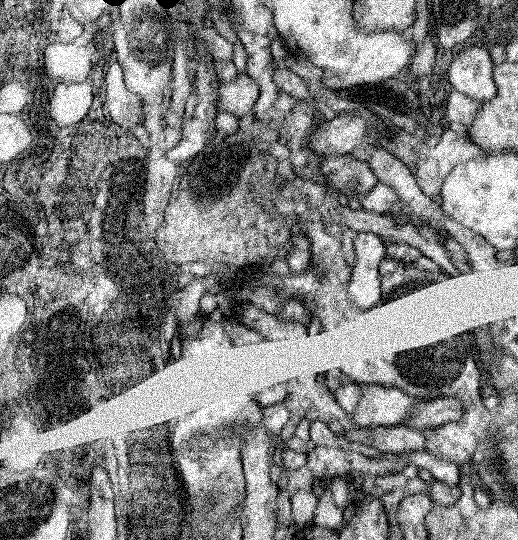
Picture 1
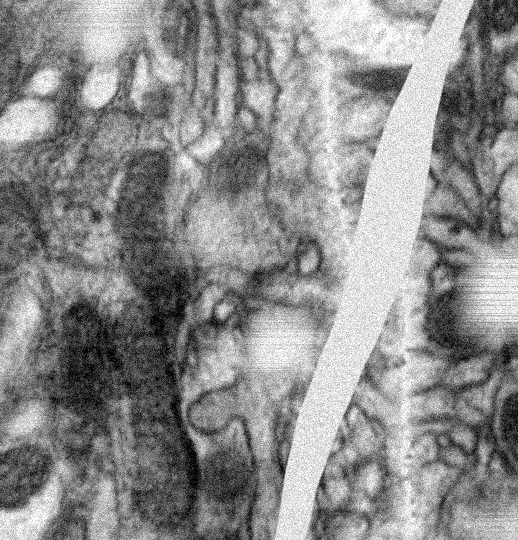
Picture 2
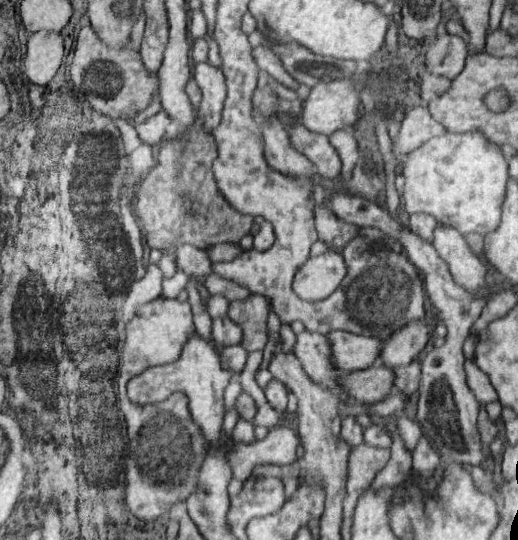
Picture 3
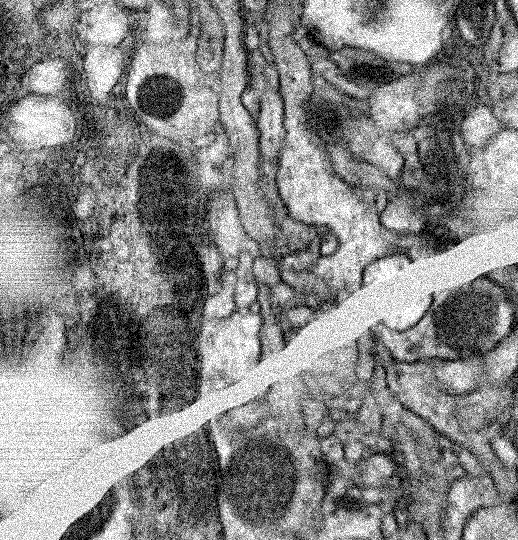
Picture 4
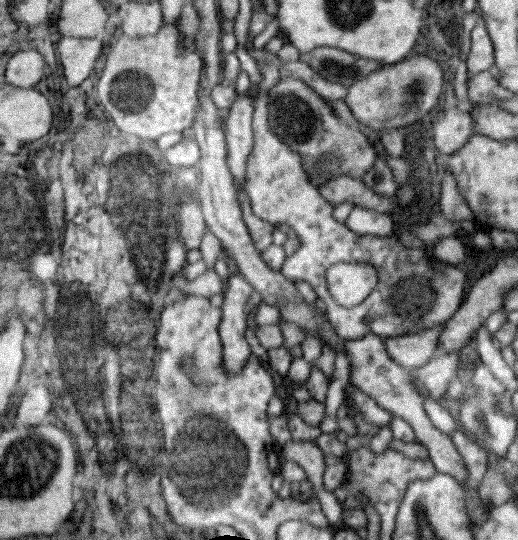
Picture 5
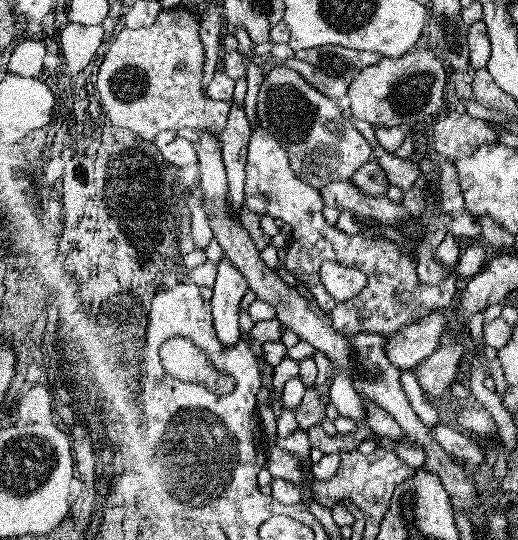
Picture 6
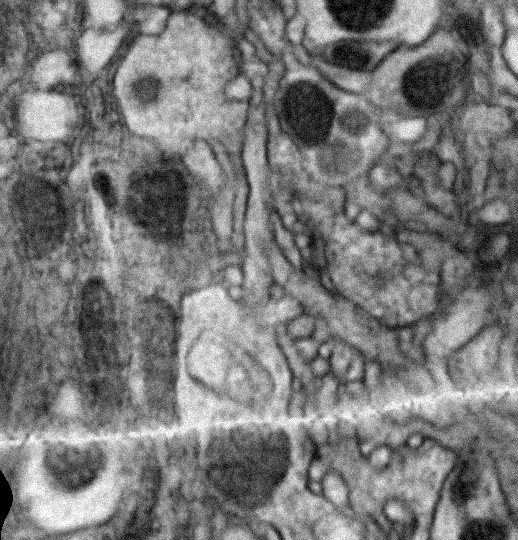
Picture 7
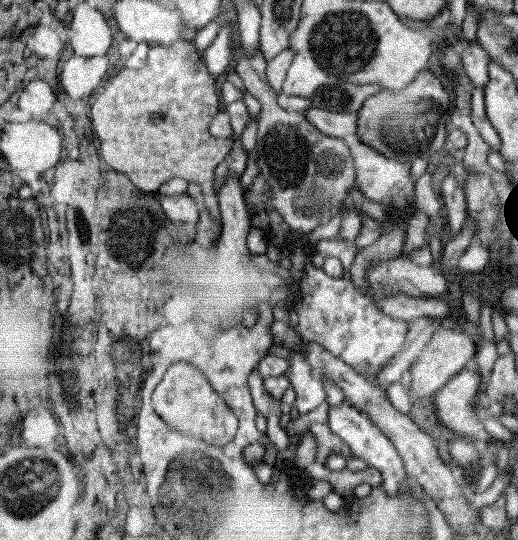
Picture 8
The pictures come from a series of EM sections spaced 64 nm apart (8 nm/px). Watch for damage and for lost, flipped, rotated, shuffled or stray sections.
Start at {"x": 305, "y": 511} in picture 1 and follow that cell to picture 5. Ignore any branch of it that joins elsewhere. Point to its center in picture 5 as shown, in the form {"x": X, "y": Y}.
{"x": 279, "y": 427}

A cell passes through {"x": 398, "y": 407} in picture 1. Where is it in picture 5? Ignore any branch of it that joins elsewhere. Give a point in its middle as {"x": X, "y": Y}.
{"x": 412, "y": 352}

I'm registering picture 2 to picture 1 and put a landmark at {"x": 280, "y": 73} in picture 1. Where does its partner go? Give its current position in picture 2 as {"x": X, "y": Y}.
{"x": 303, "y": 69}

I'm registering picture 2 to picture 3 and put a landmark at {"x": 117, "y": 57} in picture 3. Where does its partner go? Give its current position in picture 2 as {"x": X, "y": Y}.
{"x": 173, "y": 81}

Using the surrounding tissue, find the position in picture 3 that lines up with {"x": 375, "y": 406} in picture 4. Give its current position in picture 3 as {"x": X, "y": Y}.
{"x": 284, "y": 378}

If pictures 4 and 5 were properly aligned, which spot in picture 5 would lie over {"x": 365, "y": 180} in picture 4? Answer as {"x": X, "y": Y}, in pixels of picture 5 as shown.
{"x": 332, "y": 181}

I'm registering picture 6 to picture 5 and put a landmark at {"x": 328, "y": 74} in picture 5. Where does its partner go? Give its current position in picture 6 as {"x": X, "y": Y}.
{"x": 324, "y": 71}

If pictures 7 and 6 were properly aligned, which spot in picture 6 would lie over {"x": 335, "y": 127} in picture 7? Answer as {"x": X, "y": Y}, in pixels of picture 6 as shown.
{"x": 317, "y": 131}

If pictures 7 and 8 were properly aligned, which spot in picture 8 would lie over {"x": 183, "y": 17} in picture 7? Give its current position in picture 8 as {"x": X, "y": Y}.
{"x": 164, "y": 53}

